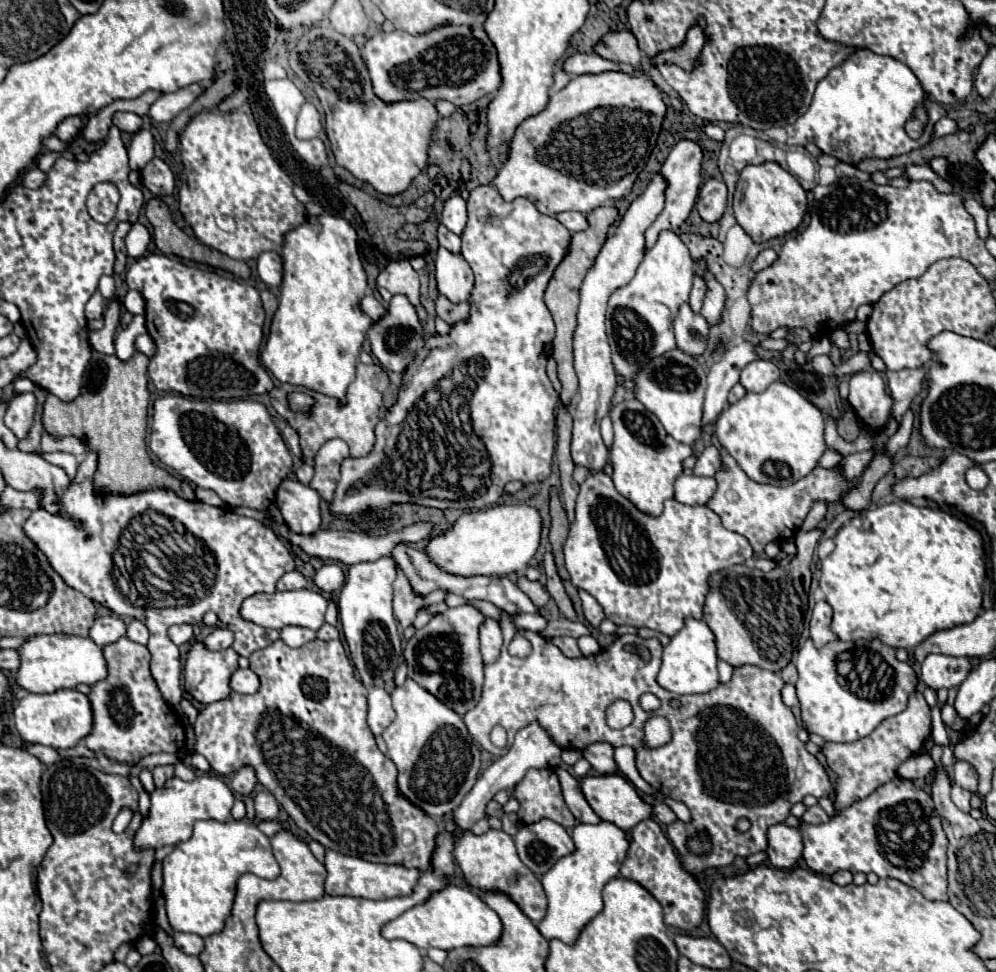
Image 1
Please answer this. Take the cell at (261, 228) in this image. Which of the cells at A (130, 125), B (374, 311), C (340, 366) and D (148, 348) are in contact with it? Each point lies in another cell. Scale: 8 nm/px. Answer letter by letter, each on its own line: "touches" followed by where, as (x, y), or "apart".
A: apart
B: apart
C: touches (292, 230)
D: apart

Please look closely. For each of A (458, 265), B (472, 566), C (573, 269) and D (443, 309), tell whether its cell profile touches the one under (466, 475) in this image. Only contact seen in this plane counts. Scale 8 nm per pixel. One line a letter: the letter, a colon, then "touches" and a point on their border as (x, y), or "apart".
A: touches (472, 273)
B: touches (485, 507)
C: touches (545, 291)
D: touches (468, 316)

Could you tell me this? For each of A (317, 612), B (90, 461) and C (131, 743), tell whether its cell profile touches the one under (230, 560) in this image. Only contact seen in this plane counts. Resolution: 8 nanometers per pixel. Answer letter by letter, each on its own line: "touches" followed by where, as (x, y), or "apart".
A: touches (253, 621)
B: touches (83, 479)
C: touches (157, 685)

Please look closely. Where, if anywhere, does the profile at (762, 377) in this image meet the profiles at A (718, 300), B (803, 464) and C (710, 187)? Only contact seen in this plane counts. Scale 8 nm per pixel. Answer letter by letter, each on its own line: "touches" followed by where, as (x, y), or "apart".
A: apart
B: touches (760, 392)
C: apart

